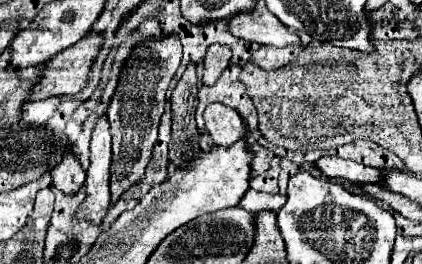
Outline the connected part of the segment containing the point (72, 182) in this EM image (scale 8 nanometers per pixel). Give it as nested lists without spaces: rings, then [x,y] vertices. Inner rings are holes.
[[[66,153],[62,161],[50,171],[54,185],[64,193],[74,193],[84,185],[86,173],[74,153]]]

